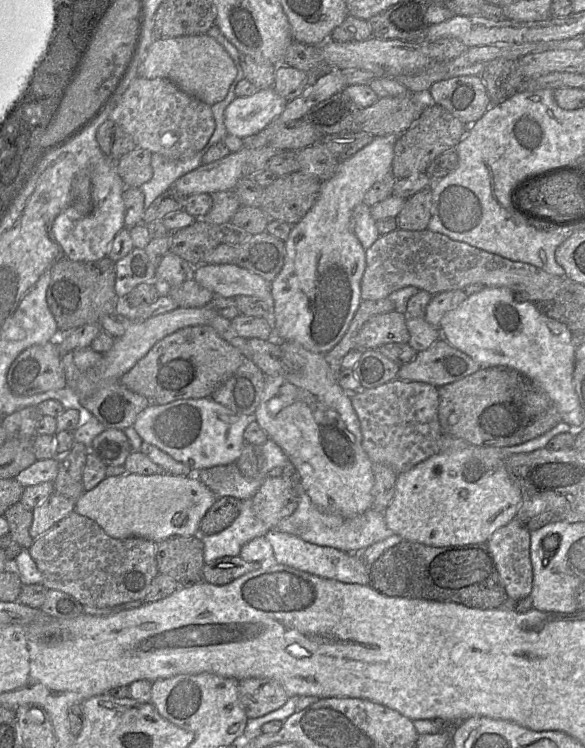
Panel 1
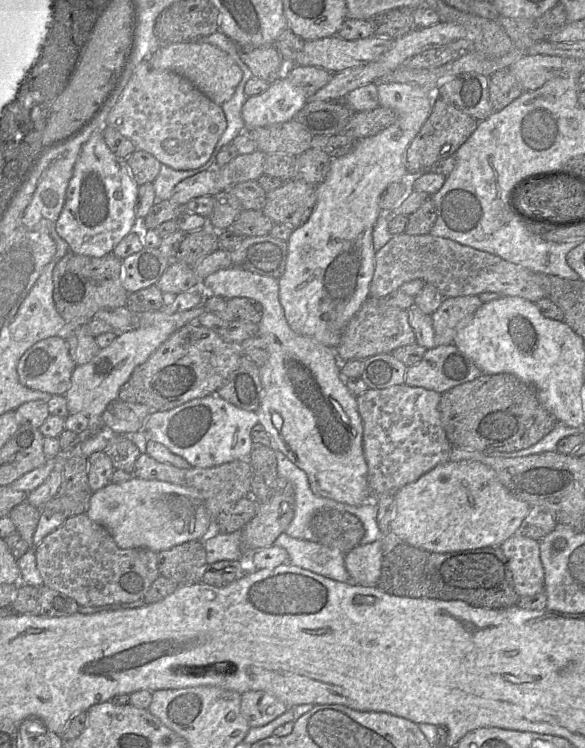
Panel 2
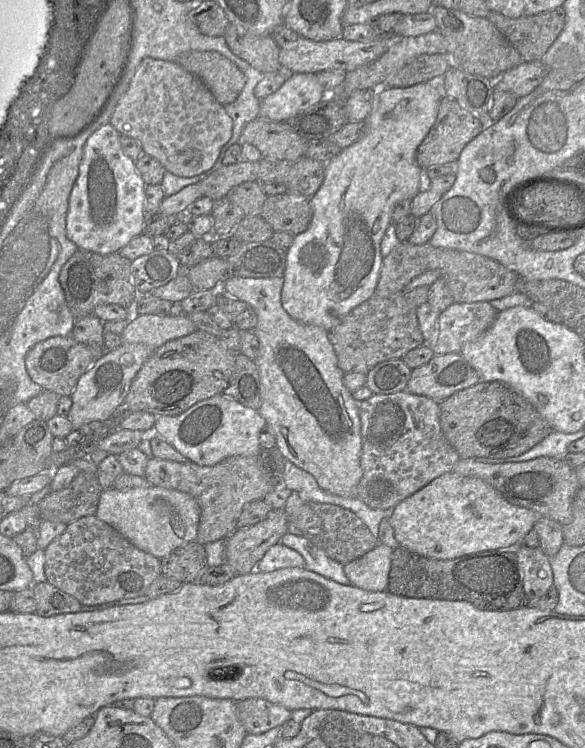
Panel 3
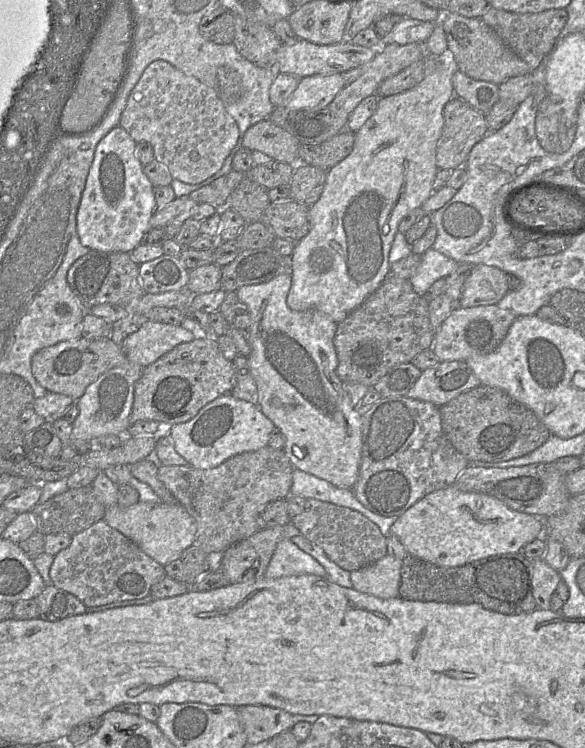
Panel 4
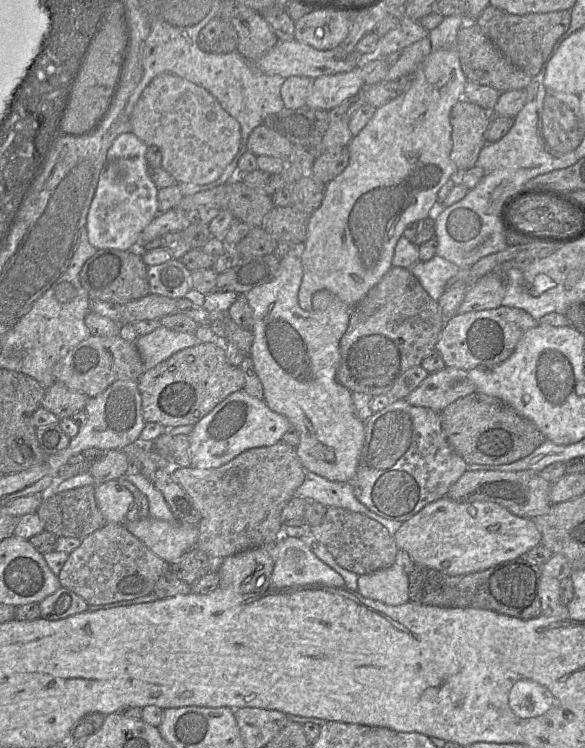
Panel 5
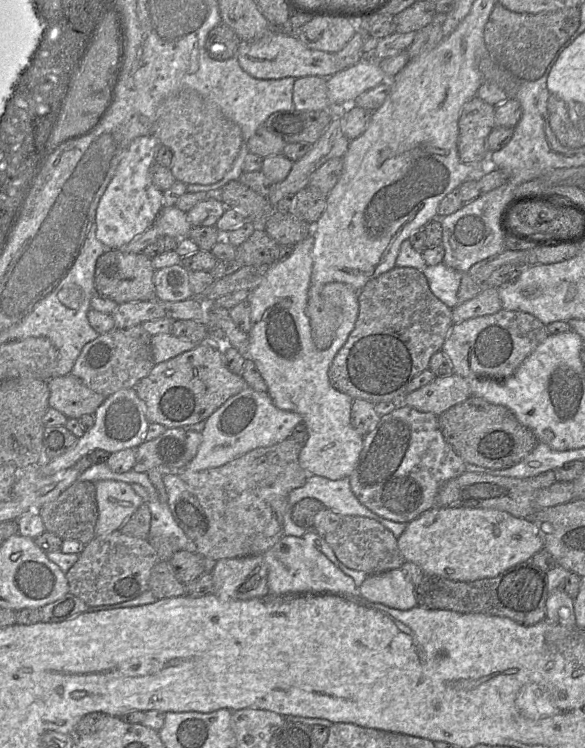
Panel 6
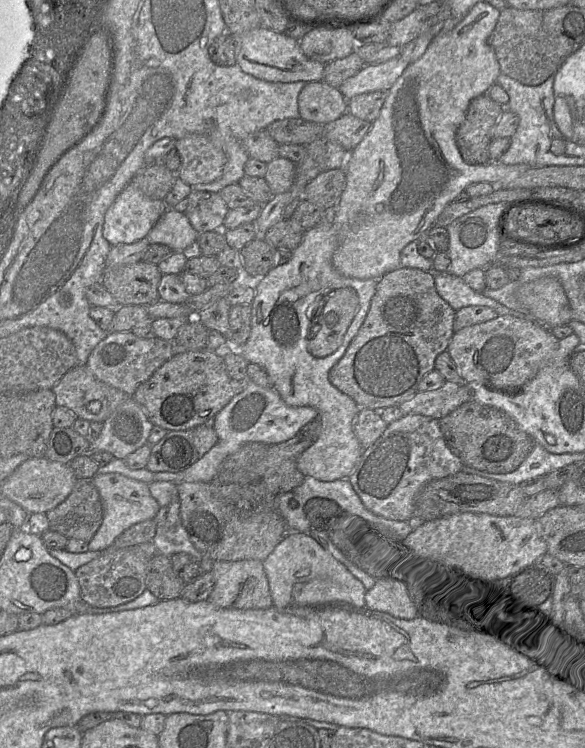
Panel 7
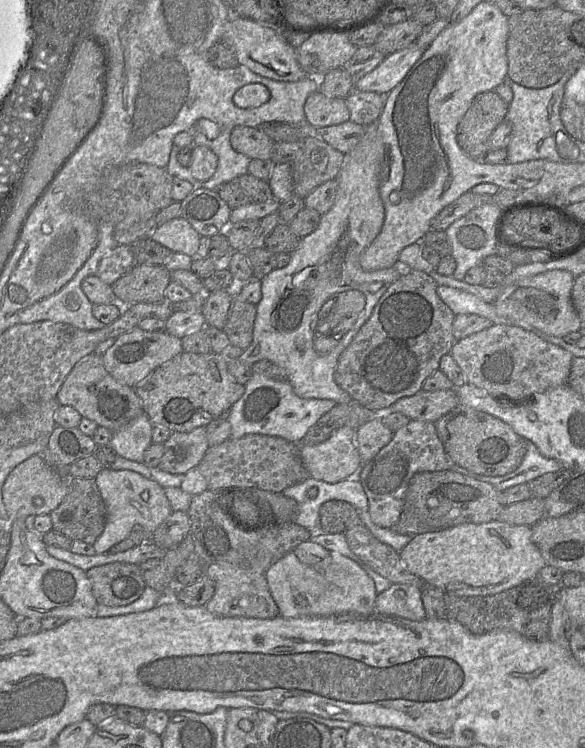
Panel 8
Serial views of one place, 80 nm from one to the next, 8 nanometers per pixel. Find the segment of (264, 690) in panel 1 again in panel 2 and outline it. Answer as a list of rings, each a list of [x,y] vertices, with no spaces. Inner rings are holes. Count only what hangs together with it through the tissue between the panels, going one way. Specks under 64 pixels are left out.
[[[264,691],[241,694],[240,711],[251,728],[265,726],[287,709],[285,703]]]

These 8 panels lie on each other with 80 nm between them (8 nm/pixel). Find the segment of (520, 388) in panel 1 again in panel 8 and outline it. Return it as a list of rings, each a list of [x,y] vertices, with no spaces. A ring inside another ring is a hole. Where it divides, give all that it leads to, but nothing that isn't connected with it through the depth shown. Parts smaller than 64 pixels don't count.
[[[464,405],[435,422],[438,437],[457,466],[485,476],[503,476],[514,472],[524,459],[528,441],[509,424],[488,413]]]

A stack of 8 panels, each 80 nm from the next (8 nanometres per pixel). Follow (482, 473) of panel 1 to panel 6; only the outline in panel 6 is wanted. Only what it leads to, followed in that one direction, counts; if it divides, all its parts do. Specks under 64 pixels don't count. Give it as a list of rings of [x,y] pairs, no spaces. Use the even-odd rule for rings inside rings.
[[[433,507],[420,514],[417,518],[415,518],[411,522],[407,523],[404,532],[397,538],[397,544],[405,561],[413,562],[416,565],[418,565],[422,569],[424,574],[435,575],[454,581],[465,581],[465,582],[495,577],[515,565],[518,565],[522,562],[530,561],[535,553],[543,549],[542,539],[532,519],[518,518],[505,511],[488,509],[488,508]]]

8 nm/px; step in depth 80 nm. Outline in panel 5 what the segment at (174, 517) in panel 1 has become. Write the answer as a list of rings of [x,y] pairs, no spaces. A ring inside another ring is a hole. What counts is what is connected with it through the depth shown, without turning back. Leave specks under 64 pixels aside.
[[[149,516],[136,521],[126,521],[123,525],[127,531],[167,563],[179,559],[182,554],[195,546],[198,538],[197,526],[180,523],[172,525]]]

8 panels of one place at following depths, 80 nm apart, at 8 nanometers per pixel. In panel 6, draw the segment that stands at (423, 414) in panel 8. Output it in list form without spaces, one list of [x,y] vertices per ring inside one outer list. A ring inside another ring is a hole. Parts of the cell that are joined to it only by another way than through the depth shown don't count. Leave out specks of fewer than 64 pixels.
[[[452,373],[448,376],[436,376],[430,383],[406,394],[402,399],[402,406],[440,416],[471,396],[468,380]]]

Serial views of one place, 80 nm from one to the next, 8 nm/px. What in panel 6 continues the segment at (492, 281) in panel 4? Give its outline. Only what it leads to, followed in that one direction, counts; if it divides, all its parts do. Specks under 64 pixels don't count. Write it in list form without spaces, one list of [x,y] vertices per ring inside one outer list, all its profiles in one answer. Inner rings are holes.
[[[483,286],[480,292],[472,299],[460,303],[452,309],[453,323],[494,314],[502,309],[497,288]]]

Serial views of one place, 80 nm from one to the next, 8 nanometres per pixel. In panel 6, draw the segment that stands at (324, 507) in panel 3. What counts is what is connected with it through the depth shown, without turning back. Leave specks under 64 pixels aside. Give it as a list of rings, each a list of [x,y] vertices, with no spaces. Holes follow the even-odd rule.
[[[341,516],[339,527],[323,536],[338,560],[346,567],[367,575],[384,573],[401,568],[405,562],[397,538],[391,531],[374,519],[363,516]]]

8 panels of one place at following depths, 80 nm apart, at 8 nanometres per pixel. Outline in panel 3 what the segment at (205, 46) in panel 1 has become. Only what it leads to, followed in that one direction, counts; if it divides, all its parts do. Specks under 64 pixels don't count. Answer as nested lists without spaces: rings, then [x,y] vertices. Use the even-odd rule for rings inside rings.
[[[217,51],[187,52],[176,63],[199,77],[222,105],[235,102],[246,84],[243,71]]]

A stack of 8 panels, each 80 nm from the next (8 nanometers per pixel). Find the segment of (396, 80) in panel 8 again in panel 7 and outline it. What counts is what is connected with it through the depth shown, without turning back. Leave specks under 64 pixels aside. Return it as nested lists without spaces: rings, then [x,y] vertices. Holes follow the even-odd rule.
[[[400,56],[383,63],[365,64],[356,75],[346,79],[339,90],[347,100],[363,93],[389,91],[409,64]]]

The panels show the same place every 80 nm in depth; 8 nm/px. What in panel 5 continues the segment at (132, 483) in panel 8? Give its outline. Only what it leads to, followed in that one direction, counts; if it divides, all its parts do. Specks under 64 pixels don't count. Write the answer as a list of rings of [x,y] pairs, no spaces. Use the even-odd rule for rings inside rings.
[[[117,480],[95,485],[94,497],[105,521],[111,523],[123,524],[125,515],[134,502],[133,494]]]

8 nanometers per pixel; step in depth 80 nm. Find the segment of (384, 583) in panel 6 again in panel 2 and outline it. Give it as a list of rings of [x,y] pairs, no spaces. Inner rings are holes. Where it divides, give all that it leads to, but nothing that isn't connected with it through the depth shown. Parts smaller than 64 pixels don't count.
[[[382,539],[360,544],[345,554],[345,567],[355,584],[376,586],[380,573],[384,544]]]

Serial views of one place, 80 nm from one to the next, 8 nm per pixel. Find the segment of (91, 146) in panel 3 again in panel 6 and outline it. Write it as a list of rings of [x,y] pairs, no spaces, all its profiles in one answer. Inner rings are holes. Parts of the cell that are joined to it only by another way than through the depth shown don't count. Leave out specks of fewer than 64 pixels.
[[[155,136],[135,138],[99,201],[96,211],[96,237],[108,249],[124,248],[152,227],[164,208],[163,192],[153,184],[150,177],[150,168],[156,163],[155,156],[159,145],[162,144]]]

